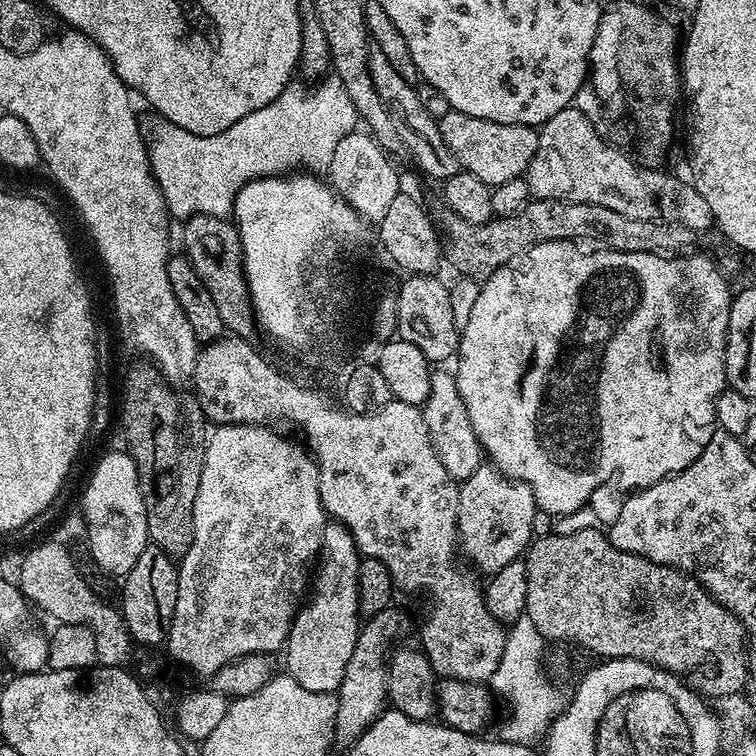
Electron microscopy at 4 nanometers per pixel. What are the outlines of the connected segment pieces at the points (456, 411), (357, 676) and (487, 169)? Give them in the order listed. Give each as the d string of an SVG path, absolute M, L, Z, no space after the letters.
M433 371L430 378L430 394L422 406L426 430L430 434L430 442L442 458L442 466L458 482L470 478L474 470L482 462L482 449L474 434L474 426L470 426L470 414L466 414L466 402L462 402L462 394L458 394L458 382L451 371Z
M396 610L379 612L377 616L369 616L363 621L358 642L354 646L354 654L350 654L350 663L346 665L346 674L342 678L336 692L338 698L338 718L336 719L336 744L350 746L359 738L369 726L385 711L388 700L388 661L394 645L397 643L396 635L400 632L400 616Z
M451 110L439 117L438 123L442 142L450 154L454 154L457 165L474 174L474 178L482 178L489 186L521 179L534 158L534 150L538 150L538 131L527 124L490 122L486 118L470 118L470 114Z

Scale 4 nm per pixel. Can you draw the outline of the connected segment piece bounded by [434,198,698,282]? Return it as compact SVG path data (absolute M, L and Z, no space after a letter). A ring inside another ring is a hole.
M532 198L520 212L515 212L512 216L496 216L481 224L466 222L466 218L458 218L458 214L454 214L449 208L441 207L439 211L440 213L435 213L434 220L439 231L446 237L447 259L448 256L452 259L452 264L460 271L461 277L477 282L487 280L490 274L494 274L494 270L510 263L527 248L542 242L600 240L596 242L613 248L615 252L684 254L698 240L697 233L691 232L685 224L626 218L626 214L617 214L606 206L594 206L590 202Z

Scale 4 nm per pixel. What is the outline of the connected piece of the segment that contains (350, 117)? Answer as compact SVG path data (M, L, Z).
M335 74L325 75L319 82L313 83L316 85L309 92L296 83L289 83L288 87L282 90L282 94L278 94L278 98L270 102L270 106L262 106L262 110L254 110L254 114L238 118L238 122L222 130L222 134L190 134L190 130L182 130L182 126L174 126L174 122L163 118L153 119L154 122L149 128L147 125L146 143L152 176L156 179L156 185L160 188L169 217L173 221L183 222L191 216L231 217L236 206L236 196L249 178L279 176L300 169L312 174L327 173L330 158L338 142L342 142L346 134L357 131L358 117L354 110L354 102L350 102L346 86L342 86Z

